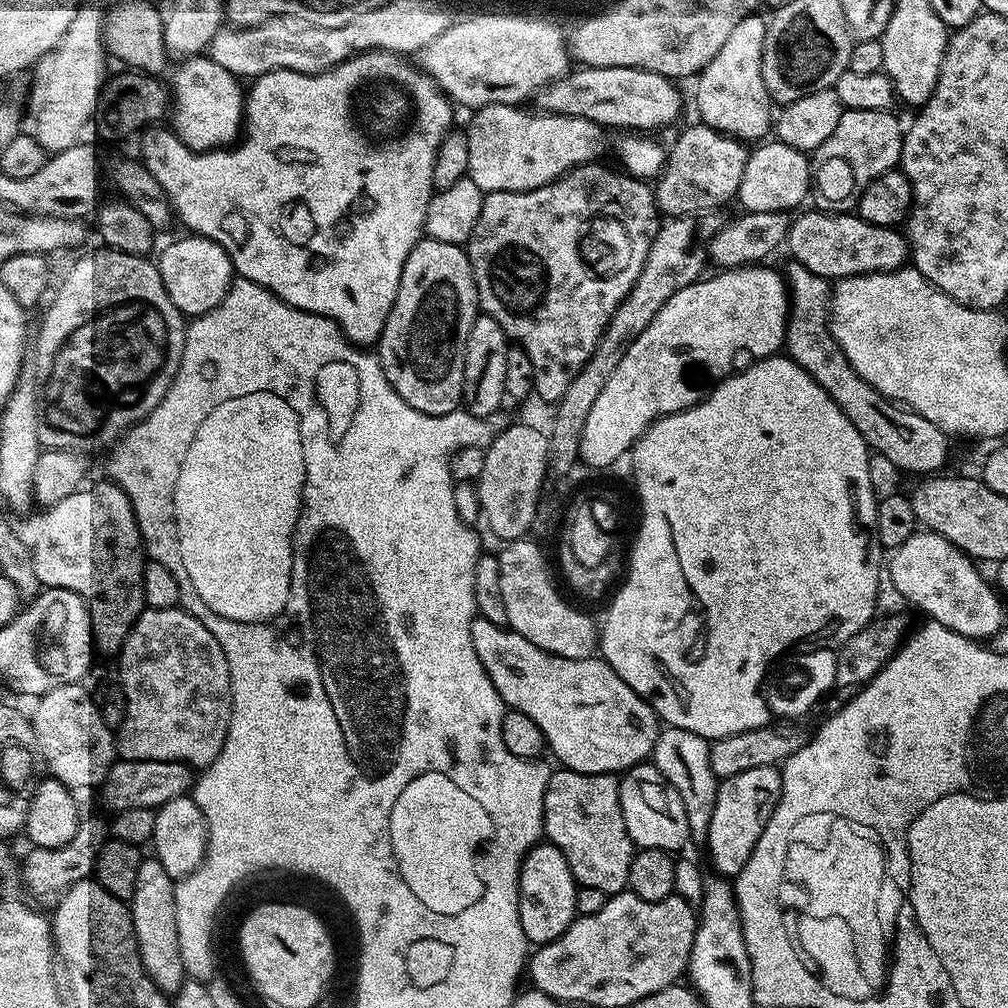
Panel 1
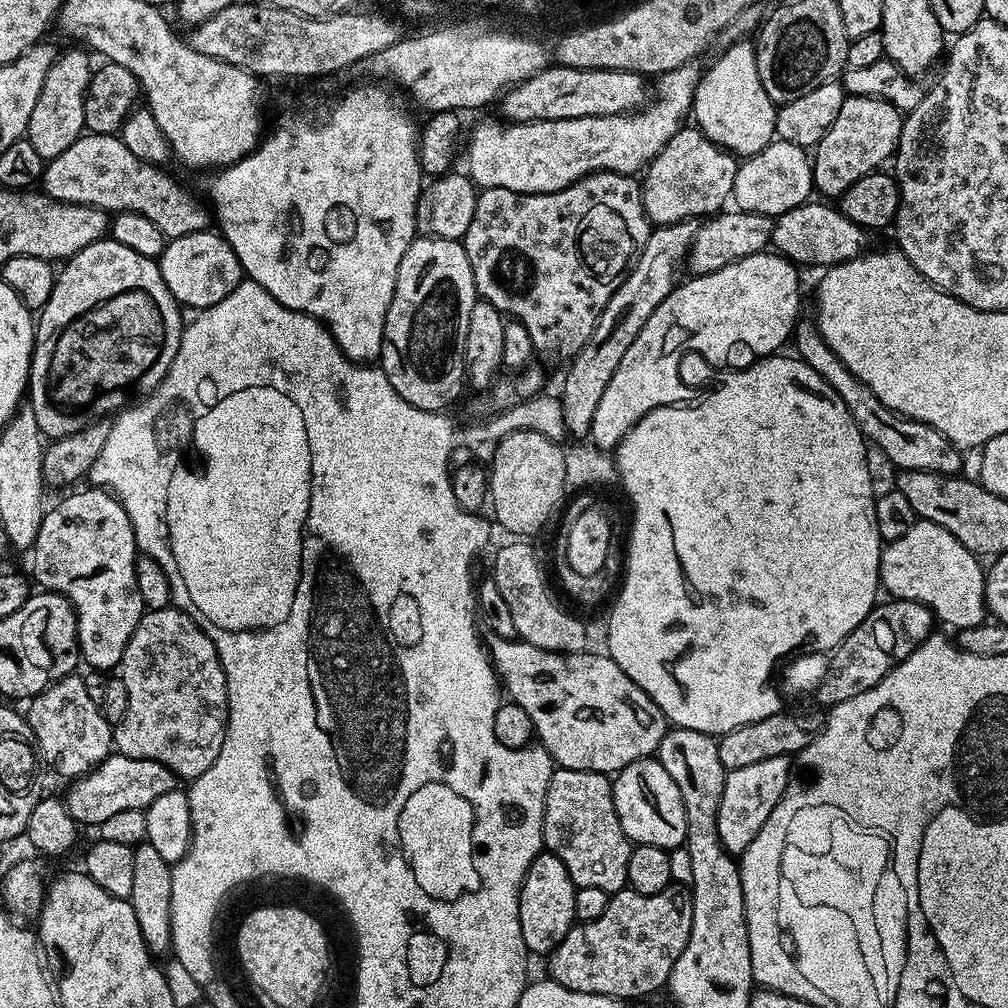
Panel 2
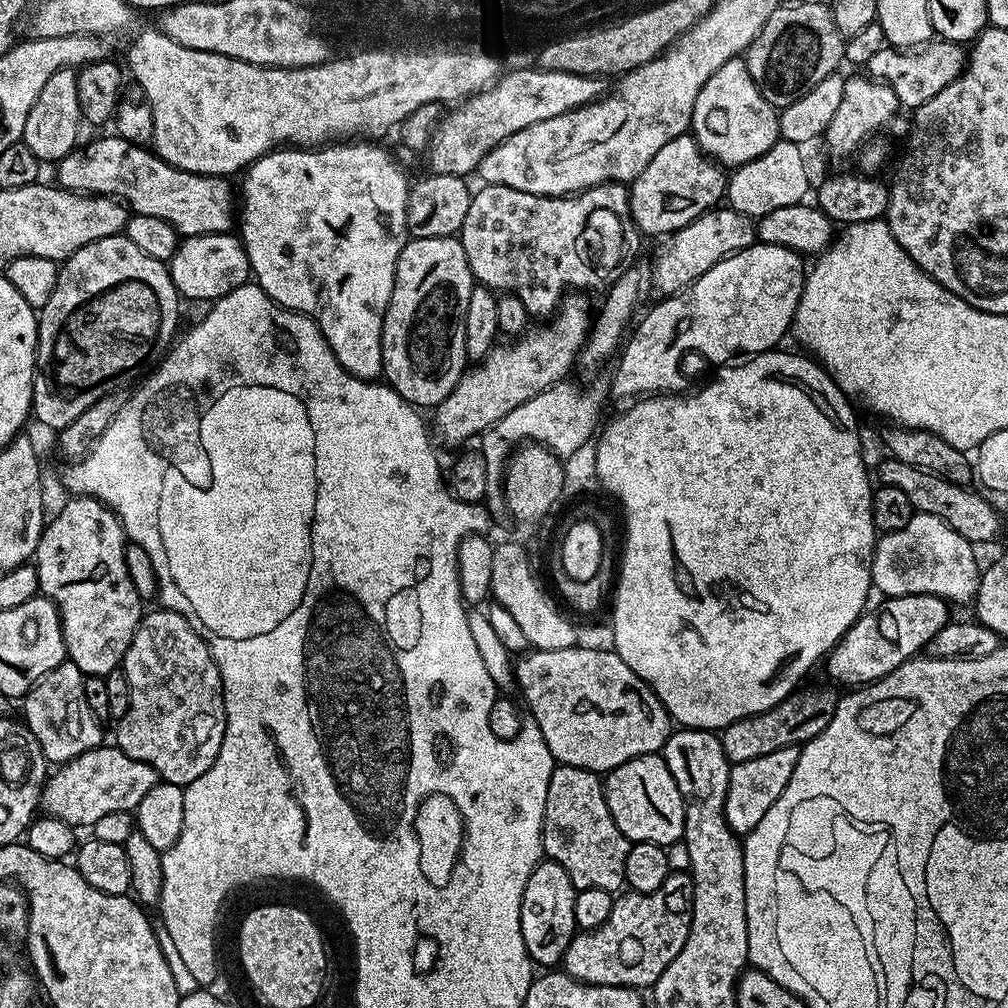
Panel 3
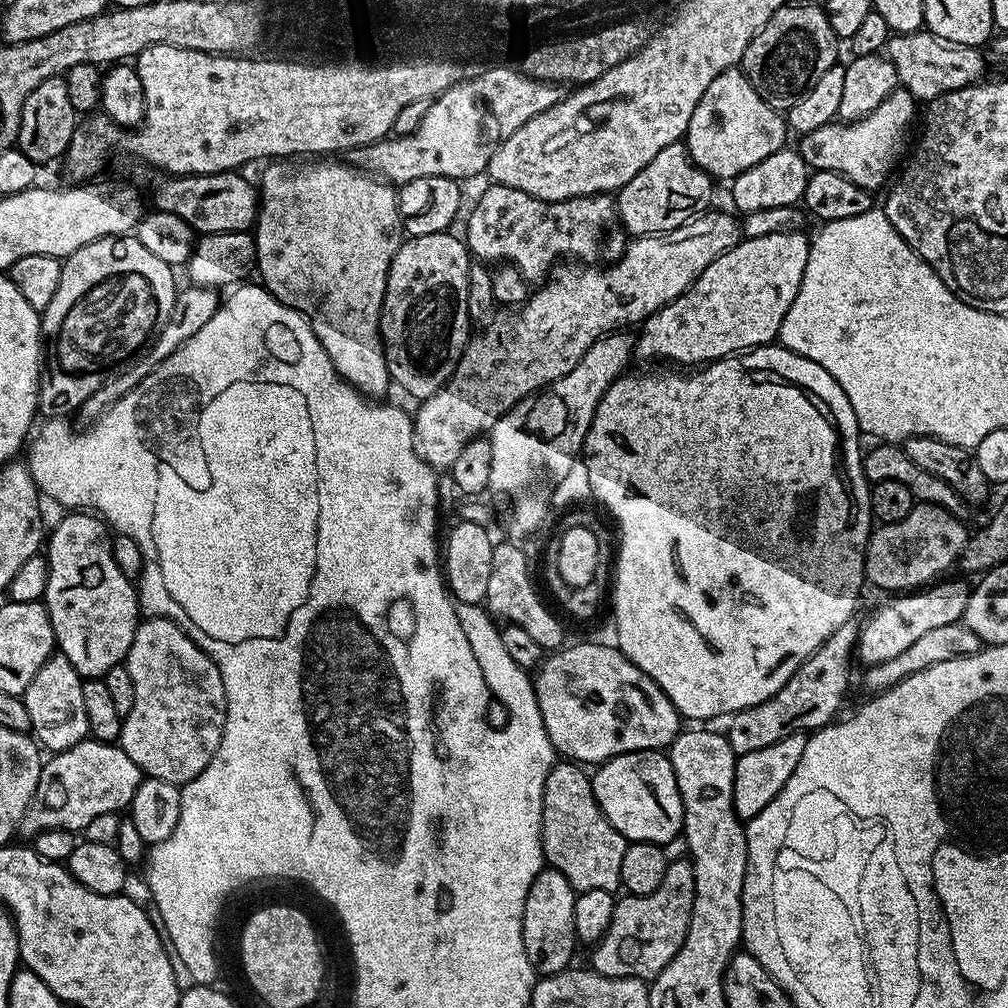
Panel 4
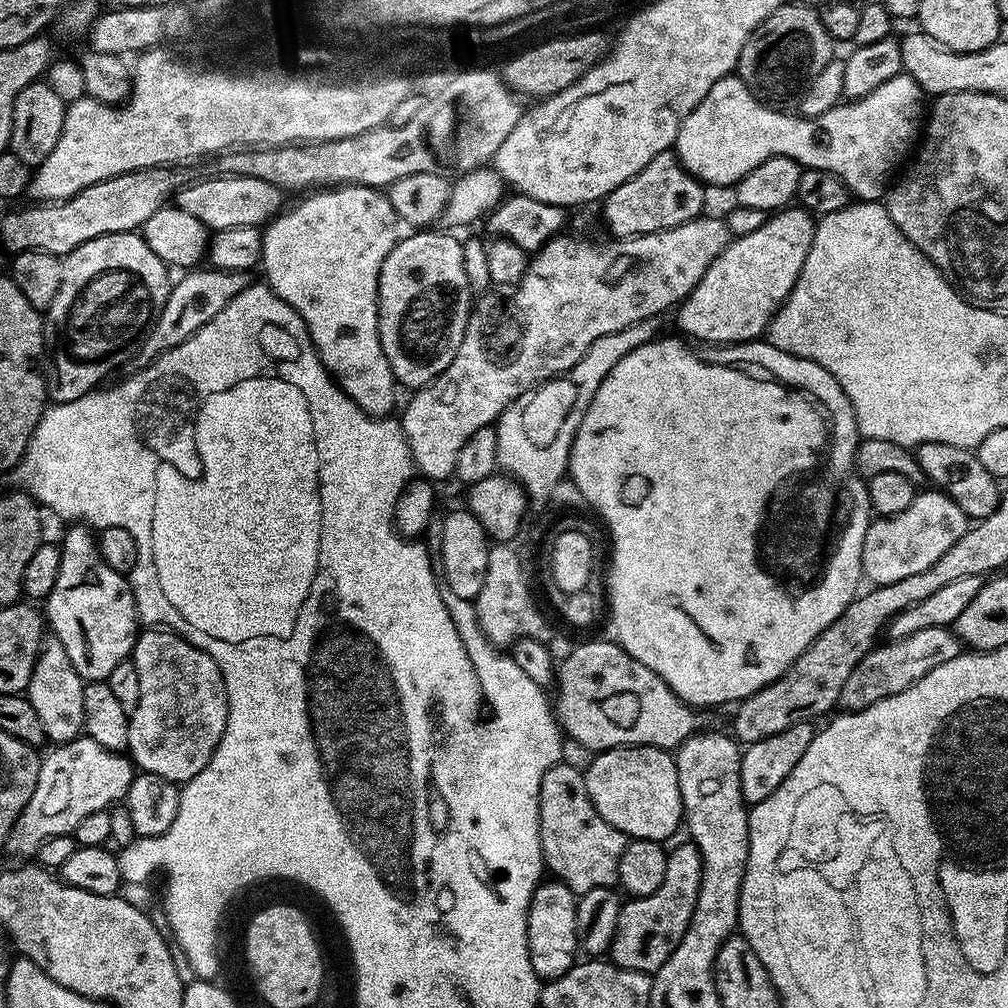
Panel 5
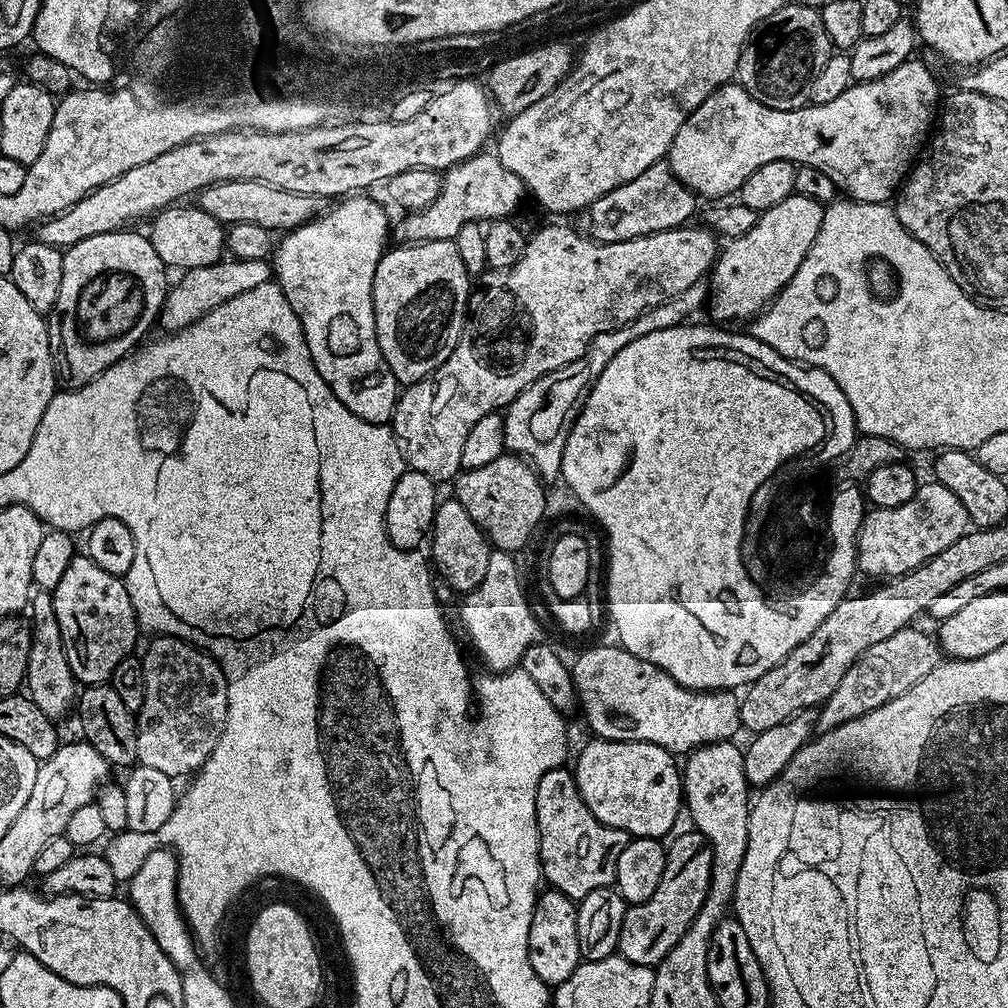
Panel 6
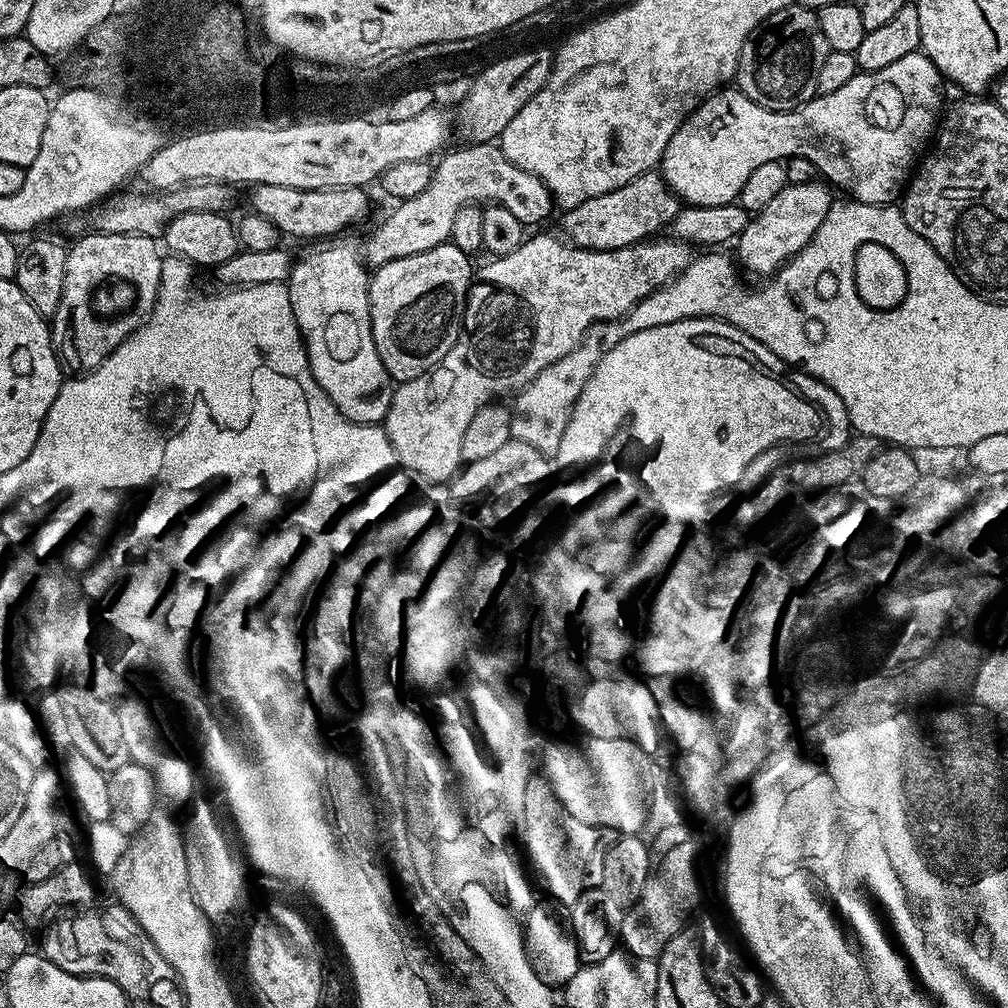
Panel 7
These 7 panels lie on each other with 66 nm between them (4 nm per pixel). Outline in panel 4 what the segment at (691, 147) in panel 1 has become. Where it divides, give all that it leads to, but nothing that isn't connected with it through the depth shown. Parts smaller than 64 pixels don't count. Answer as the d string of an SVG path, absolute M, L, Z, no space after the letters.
M683 143L666 146L654 157L654 162L642 166L634 178L616 194L621 224L633 237L655 236L669 232L686 221L709 211L712 200L713 177L698 167Z

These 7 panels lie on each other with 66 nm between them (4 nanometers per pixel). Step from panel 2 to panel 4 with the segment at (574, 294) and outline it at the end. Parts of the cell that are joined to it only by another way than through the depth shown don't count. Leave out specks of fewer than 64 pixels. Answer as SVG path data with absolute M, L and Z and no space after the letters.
M495 182L476 200L468 212L462 239L468 245L469 253L477 261L507 262L517 269L528 282L540 282L552 271L561 258L579 262L585 266L604 266L618 260L626 247L626 231L621 224L617 201L611 195L579 196L569 200L539 200L517 188Z

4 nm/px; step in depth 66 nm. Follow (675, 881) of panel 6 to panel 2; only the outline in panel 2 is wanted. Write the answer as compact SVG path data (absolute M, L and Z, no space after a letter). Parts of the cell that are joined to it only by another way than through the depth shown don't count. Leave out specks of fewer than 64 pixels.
M673 882L666 886L666 890L662 890L658 894L638 894L634 889L624 887L620 892L614 892L609 895L608 905L605 912L594 918L577 922L572 925L572 929L566 934L566 938L562 938L562 942L558 942L558 946L547 957L548 972L547 975L553 980L557 980L562 986L566 986L570 990L578 990L582 994L606 994L612 996L615 1000L631 1002L639 996L648 996L651 992L656 992L667 985L670 978L670 970L674 970L674 962L678 962L678 958L682 954L682 950L686 950L686 942L690 938L690 926L692 925L692 893L685 885L679 882Z

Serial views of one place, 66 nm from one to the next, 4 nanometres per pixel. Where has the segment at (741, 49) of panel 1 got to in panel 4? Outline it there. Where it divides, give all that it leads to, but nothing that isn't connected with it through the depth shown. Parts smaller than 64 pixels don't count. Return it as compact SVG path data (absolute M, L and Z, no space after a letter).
M734 67L718 74L718 78L706 86L702 102L691 109L686 147L703 172L717 181L728 182L785 147L787 136L790 136L790 129L785 117L760 97L739 67Z

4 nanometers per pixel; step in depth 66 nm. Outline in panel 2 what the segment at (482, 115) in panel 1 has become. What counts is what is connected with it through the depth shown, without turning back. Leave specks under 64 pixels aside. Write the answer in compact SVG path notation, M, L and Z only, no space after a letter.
M695 63L683 64L680 68L661 72L655 77L654 95L650 102L645 103L643 108L625 112L622 116L591 116L529 124L507 124L499 119L488 120L485 124L478 125L468 140L467 175L480 190L505 188L515 192L557 192L569 188L576 180L589 176L592 172L639 173L647 169L652 159L664 149L666 142L670 142L670 138L674 138L674 134L678 134L678 130L685 127L687 120L684 119L689 119L696 87L702 75L701 69L696 67Z

